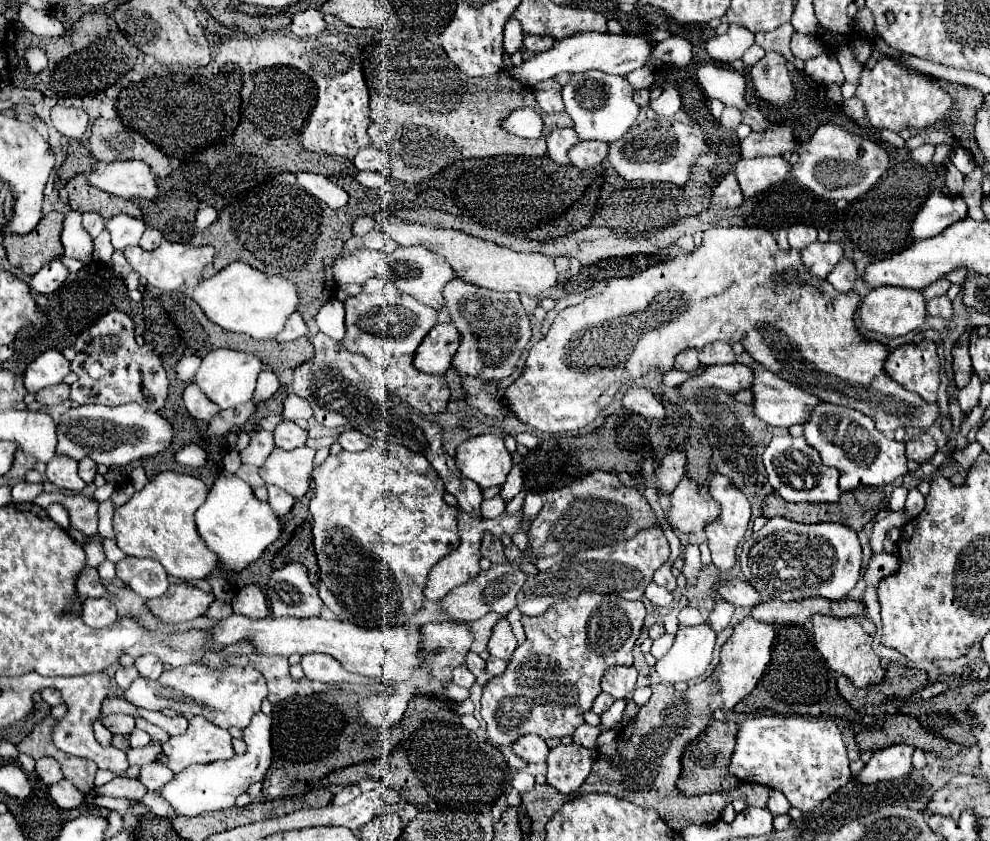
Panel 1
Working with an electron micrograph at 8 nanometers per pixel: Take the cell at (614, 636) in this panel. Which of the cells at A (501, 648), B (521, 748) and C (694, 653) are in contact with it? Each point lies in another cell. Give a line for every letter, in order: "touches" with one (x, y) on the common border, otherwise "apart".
A: touches (512, 654)
B: touches (528, 734)
C: apart

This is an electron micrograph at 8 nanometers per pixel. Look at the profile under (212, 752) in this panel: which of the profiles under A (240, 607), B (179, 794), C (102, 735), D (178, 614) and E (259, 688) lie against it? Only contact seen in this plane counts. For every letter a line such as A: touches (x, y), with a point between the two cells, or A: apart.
A: apart
B: touches (203, 763)
C: apart
D: apart
E: touches (211, 721)

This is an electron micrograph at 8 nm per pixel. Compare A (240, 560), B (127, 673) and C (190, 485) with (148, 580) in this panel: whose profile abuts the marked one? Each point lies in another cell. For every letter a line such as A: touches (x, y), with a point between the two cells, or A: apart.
A: apart
B: apart
C: touches (151, 558)

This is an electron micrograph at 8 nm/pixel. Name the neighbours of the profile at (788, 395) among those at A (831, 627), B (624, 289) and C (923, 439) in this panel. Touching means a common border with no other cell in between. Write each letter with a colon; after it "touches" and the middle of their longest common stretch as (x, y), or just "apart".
A: apart
B: touches (783, 378)
C: apart

